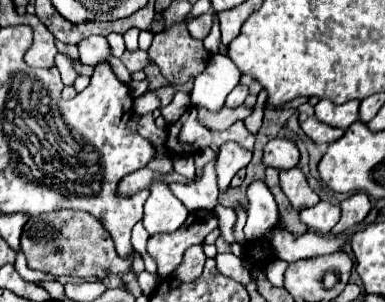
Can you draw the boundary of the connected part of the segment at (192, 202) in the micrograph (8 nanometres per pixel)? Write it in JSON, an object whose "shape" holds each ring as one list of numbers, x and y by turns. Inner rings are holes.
{"shape":[[215,163,203,167,203,175,195,177,195,181,189,183,171,183,171,191,177,195,177,199,189,209,213,209,219,201,219,189,215,183]]}

